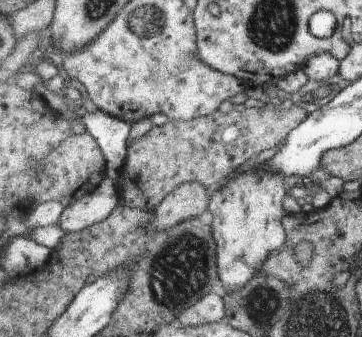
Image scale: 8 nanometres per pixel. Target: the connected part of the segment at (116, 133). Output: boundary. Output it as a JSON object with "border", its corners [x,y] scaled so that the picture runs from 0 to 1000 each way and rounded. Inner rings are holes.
{"border":[[[215,318],[204,335],[224,344],[218,359],[238,389],[257,401],[282,436],[296,475],[296,522],[309,540],[326,540],[337,484],[351,472],[365,365],[309,344],[285,326],[260,332],[224,329]]]}

